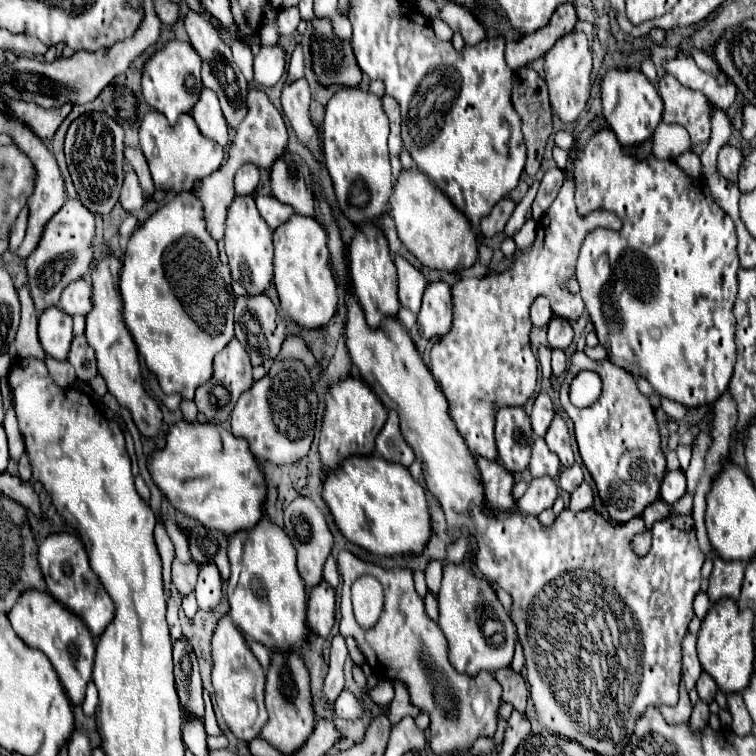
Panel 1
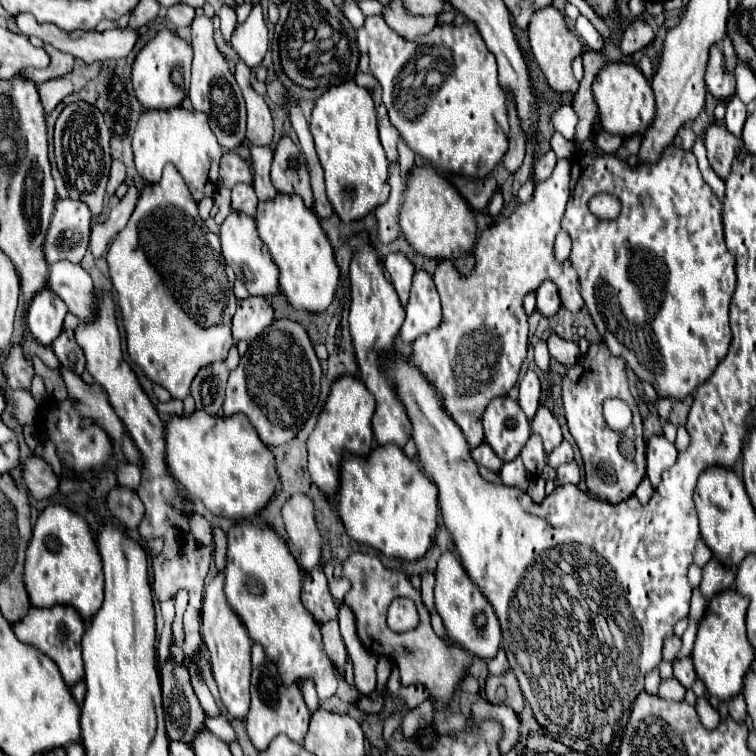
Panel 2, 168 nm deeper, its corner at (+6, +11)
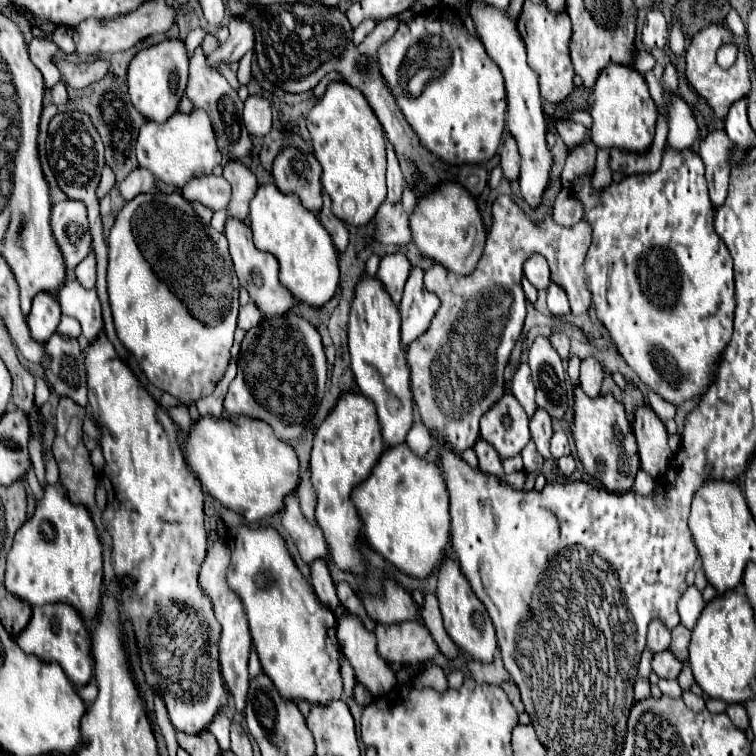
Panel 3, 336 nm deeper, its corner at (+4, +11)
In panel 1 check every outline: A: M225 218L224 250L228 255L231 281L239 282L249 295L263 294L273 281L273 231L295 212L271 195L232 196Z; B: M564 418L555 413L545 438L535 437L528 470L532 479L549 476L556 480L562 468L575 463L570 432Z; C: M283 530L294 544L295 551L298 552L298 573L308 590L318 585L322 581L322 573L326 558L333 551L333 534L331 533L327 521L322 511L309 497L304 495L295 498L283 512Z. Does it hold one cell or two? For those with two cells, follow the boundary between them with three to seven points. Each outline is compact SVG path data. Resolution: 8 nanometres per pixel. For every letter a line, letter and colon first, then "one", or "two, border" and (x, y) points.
A: two, border (255, 194), (254, 203), (257, 211), (272, 231)
B: two, border (544, 438), (546, 445), (558, 457), (562, 467)
C: one

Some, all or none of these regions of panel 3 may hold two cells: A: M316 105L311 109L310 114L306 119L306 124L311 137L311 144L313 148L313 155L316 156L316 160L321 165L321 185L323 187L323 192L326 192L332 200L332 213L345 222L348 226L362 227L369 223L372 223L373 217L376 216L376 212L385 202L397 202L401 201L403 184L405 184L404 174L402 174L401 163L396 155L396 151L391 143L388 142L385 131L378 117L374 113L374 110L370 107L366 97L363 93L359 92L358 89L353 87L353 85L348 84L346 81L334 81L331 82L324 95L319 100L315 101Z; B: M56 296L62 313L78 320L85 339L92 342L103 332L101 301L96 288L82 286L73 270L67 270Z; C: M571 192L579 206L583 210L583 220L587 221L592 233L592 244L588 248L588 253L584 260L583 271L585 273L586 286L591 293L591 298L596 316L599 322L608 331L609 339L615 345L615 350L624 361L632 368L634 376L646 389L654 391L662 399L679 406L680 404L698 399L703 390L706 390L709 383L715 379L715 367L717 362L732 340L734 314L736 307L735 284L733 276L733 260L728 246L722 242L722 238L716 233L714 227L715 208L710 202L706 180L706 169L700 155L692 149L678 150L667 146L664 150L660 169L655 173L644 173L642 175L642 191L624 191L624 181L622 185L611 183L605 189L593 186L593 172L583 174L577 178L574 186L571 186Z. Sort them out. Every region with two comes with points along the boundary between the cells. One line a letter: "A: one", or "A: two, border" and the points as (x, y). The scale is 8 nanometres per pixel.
A: two, border (387, 141), (385, 148), (387, 201)
B: one
C: one

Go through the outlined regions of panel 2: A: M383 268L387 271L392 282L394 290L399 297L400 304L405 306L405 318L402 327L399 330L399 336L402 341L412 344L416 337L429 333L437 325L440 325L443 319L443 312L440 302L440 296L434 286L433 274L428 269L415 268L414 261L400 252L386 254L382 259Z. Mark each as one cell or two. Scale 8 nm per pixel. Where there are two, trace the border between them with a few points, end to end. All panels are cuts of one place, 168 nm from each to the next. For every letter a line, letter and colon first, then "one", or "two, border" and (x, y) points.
A: two, border (418, 269), (413, 273), (408, 300), (404, 305)

